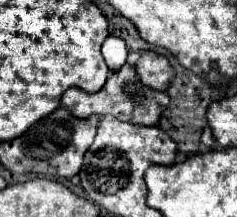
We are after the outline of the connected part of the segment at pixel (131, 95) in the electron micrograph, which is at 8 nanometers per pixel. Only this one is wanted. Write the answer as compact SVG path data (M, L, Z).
M125 63L119 71L111 71L107 83L97 93L87 93L79 87L69 87L61 97L61 105L67 107L69 111L73 111L73 115L77 115L77 117L113 115L117 119L137 123L137 125L157 125L161 119L161 113L165 111L169 101L171 101L171 97L165 91L153 91L151 87L143 85L137 77L135 65L131 65L131 63Z

